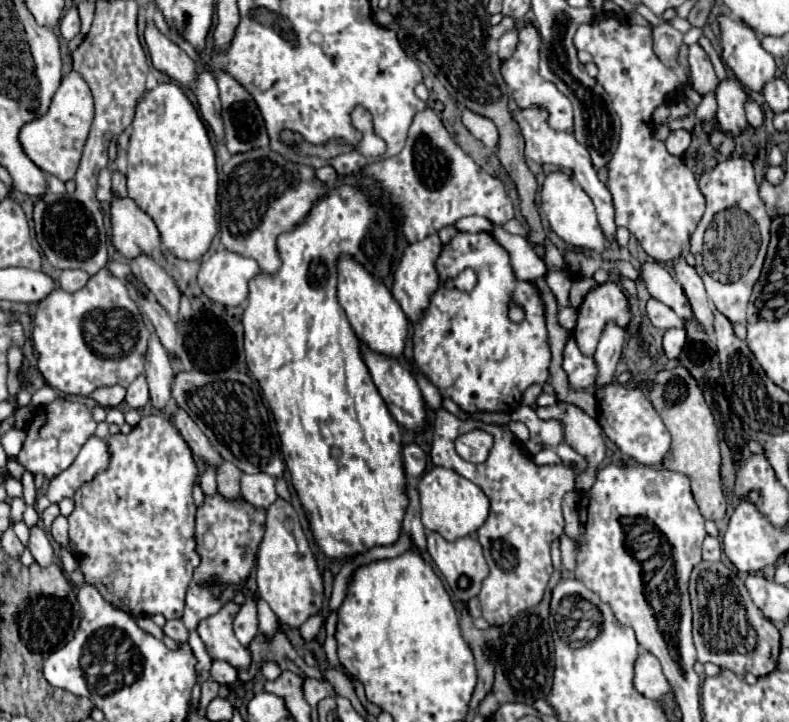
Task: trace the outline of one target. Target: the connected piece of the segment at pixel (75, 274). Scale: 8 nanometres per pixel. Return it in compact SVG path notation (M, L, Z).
M63 270L59 276L59 286L61 286L61 290L73 294L73 292L81 290L87 284L87 280L89 280L89 276L83 270Z

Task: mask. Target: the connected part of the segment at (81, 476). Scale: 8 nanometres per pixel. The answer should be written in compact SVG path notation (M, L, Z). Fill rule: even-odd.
M91 436L82 447L79 456L75 458L75 462L49 482L47 498L51 502L59 502L67 496L75 496L75 492L85 482L91 482L99 472L103 472L109 466L109 458L111 456L107 440Z

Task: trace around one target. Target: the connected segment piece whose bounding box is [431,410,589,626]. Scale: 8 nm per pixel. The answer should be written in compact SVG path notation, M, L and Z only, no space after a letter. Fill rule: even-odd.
M439 410L433 422L433 464L453 468L459 476L477 484L491 502L489 518L477 530L485 560L491 570L483 580L483 588L477 598L481 602L483 618L491 626L503 626L519 612L537 606L547 588L549 576L553 572L551 542L557 540L565 526L561 512L563 496L565 492L575 490L575 478L589 466L587 458L577 454L565 440L559 444L557 454L561 459L559 464L535 466L505 426L491 426L477 420L463 422L447 410ZM471 430L485 430L495 438L489 458L483 464L467 462L455 450L455 440Z

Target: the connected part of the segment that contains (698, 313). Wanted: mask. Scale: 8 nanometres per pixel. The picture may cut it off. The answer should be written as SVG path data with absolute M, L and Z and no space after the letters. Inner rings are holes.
M683 254L675 260L673 272L675 272L675 280L683 286L685 294L687 294L687 298L689 298L689 302L691 302L691 308L693 308L693 314L695 314L699 326L711 328L711 326L713 326L713 312L711 312L711 308L709 308L703 282L701 282L699 274L695 272L695 268L691 268L691 266L685 262L685 256L683 256Z

